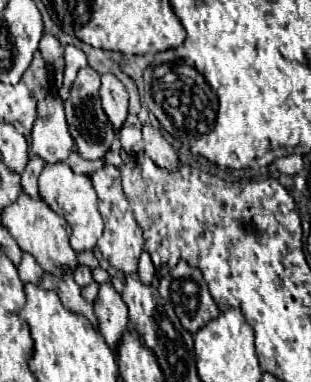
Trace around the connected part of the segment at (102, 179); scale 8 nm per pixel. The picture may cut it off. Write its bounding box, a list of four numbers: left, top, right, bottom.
[92,164,142,274]

